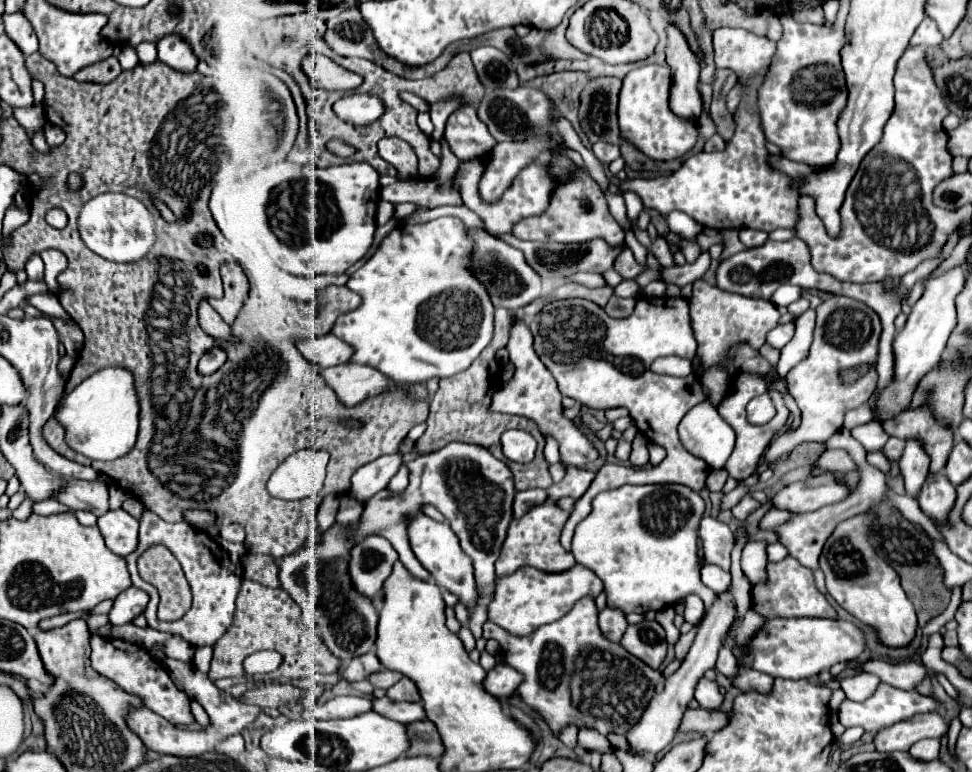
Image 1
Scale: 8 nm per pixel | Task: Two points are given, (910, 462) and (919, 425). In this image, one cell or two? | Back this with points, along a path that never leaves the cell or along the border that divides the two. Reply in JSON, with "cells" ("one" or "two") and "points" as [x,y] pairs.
{"cells":"two","points":[[905,441],[918,441],[922,445],[922,448],[925,448],[926,454],[928,454],[928,456],[930,457],[929,473]]}

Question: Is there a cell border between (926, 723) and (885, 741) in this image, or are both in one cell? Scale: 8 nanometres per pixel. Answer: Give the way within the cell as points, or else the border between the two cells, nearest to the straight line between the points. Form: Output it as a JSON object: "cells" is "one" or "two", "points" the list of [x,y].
{"cells":"one","points":[[895,731]]}

